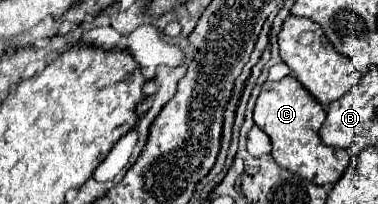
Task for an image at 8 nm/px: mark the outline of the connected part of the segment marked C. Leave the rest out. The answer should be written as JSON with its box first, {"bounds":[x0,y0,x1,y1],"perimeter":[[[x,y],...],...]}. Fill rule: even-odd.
{"bounds":[253,75,351,185],"perimeter":[[[287,75],[281,81],[267,81],[261,87],[261,95],[257,97],[253,111],[255,125],[259,125],[273,143],[273,159],[283,169],[301,175],[303,179],[315,185],[333,185],[341,179],[345,169],[351,163],[351,155],[345,149],[327,147],[319,139],[319,127],[323,125],[325,111],[323,105],[317,103],[309,91],[293,77]]]}

